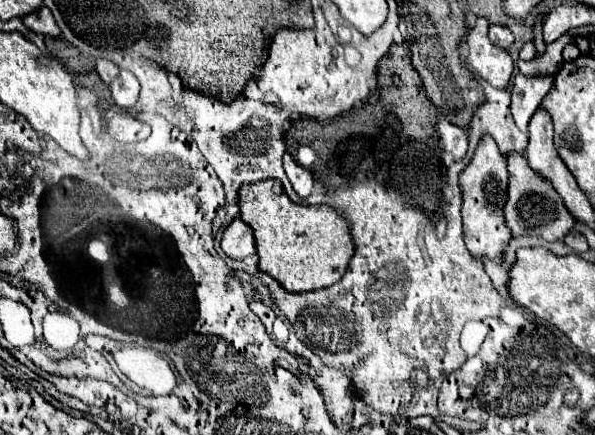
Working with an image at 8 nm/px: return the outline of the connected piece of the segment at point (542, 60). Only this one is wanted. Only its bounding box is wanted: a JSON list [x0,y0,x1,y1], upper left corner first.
[517,35,579,77]

